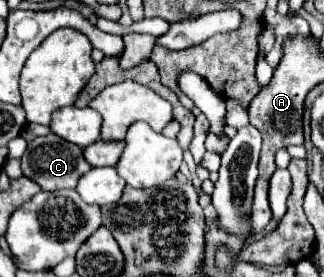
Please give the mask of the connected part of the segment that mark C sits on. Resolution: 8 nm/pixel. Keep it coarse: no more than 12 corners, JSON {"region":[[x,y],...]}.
{"region":[[50,133],[28,143],[22,171],[44,191],[74,189],[92,167]]}

